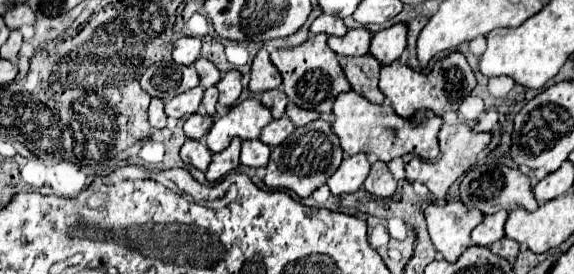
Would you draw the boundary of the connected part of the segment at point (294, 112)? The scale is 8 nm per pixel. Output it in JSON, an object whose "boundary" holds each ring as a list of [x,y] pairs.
{"boundary":[[[291,102],[287,104],[285,114],[291,118],[291,122],[295,126],[305,126],[305,124],[309,124],[309,122],[313,122],[313,120],[319,118],[319,112],[315,112],[315,110],[303,110],[303,108],[299,108],[299,106],[291,104]]]}

